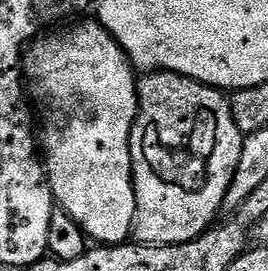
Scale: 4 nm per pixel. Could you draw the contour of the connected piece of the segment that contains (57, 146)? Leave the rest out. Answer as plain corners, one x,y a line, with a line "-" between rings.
81,19
69,23
63,30
37,36
24,50
22,76
31,103
44,111
42,163
53,201
77,223
89,241
107,246
125,243
132,236
132,224
136,221
136,191
132,185
132,126
138,111
138,76
128,55
120,49
114,37
101,26
99,19
91,19

